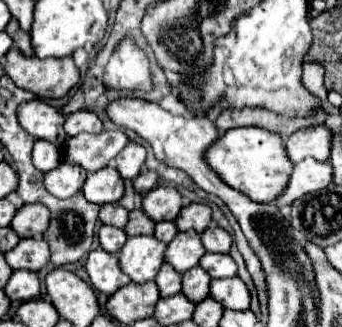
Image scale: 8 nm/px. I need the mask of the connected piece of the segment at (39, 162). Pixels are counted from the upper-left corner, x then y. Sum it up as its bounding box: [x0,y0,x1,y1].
[32,139,60,171]

